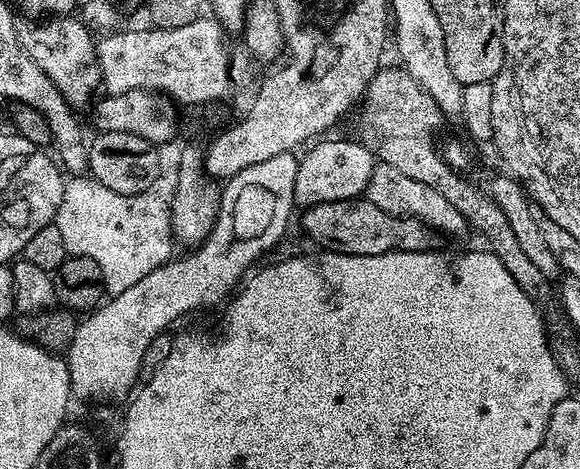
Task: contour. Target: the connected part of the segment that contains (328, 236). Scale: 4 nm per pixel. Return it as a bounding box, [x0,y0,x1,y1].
[303,198,434,256]

